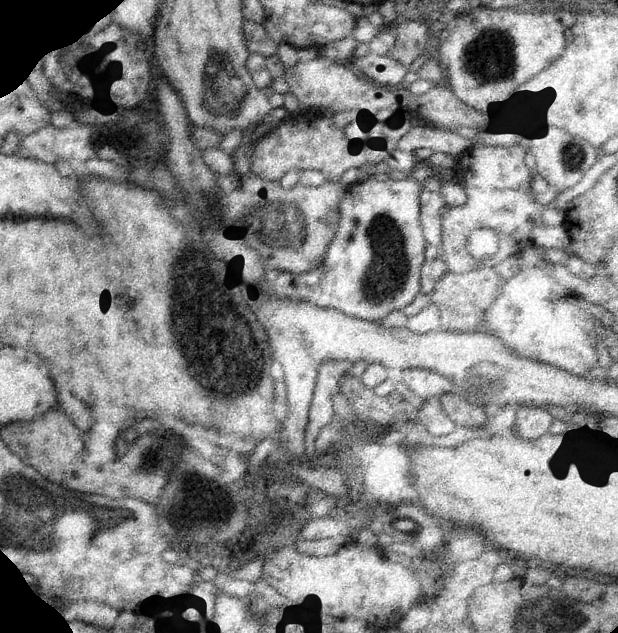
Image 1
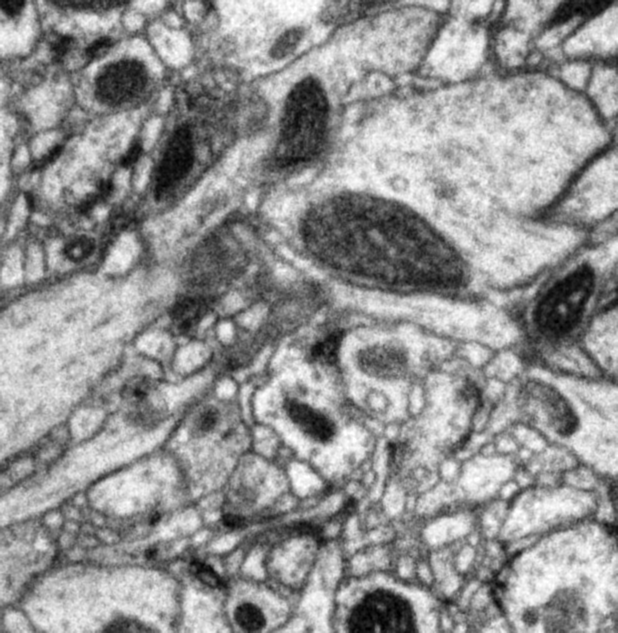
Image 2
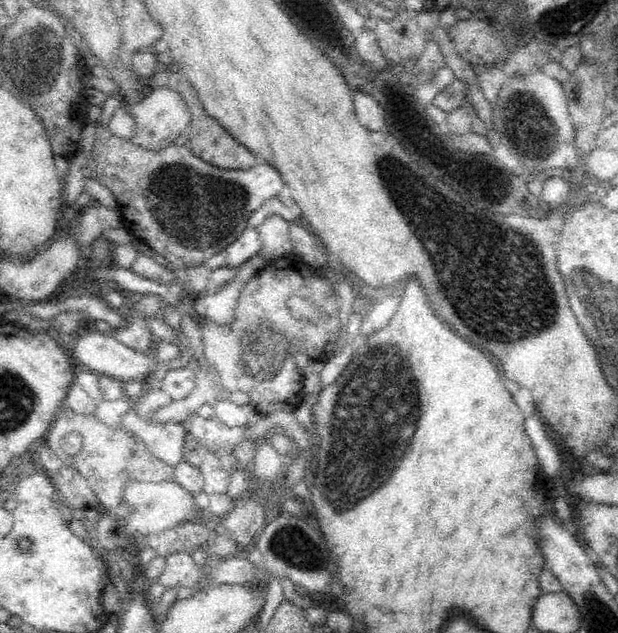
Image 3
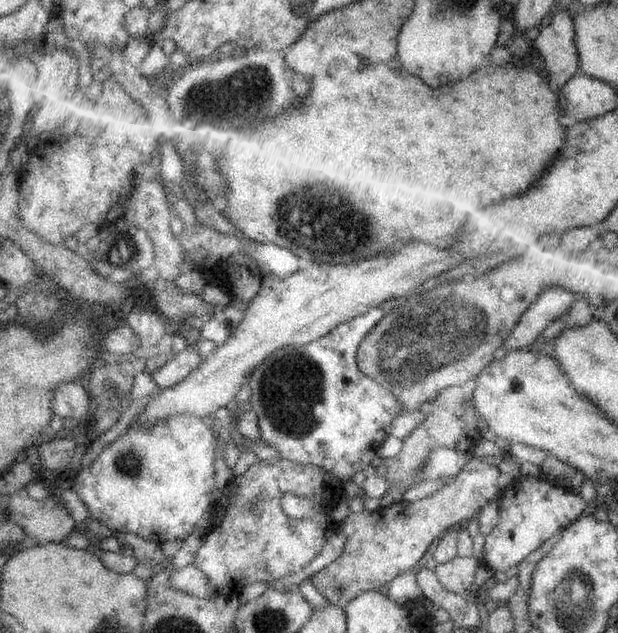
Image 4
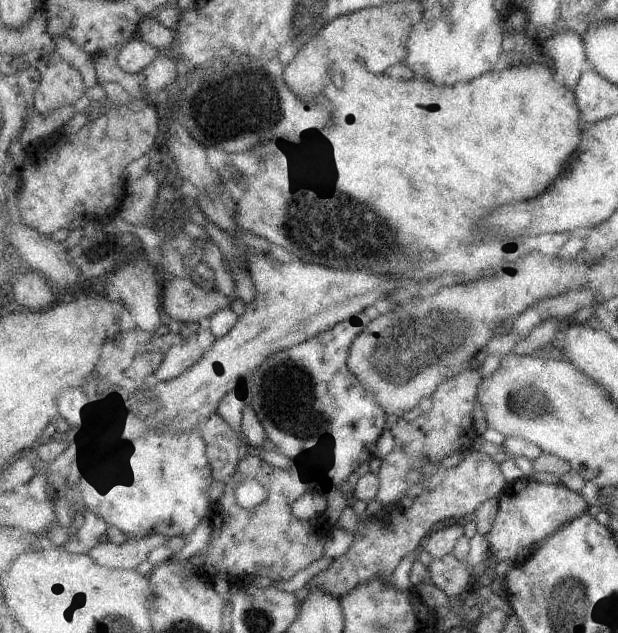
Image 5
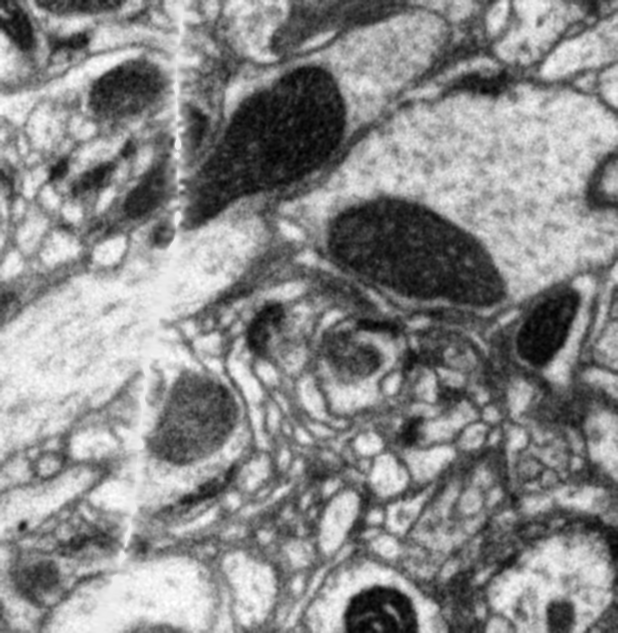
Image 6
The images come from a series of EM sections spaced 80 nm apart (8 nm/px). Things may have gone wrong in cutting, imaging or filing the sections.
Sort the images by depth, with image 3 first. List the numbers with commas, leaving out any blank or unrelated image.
3, 6, 2, 1, 5, 4

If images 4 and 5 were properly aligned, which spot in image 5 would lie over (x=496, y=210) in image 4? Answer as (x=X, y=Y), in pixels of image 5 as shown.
(x=502, y=209)

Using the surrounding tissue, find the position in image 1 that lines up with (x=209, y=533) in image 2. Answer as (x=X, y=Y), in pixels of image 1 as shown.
(x=537, y=247)

